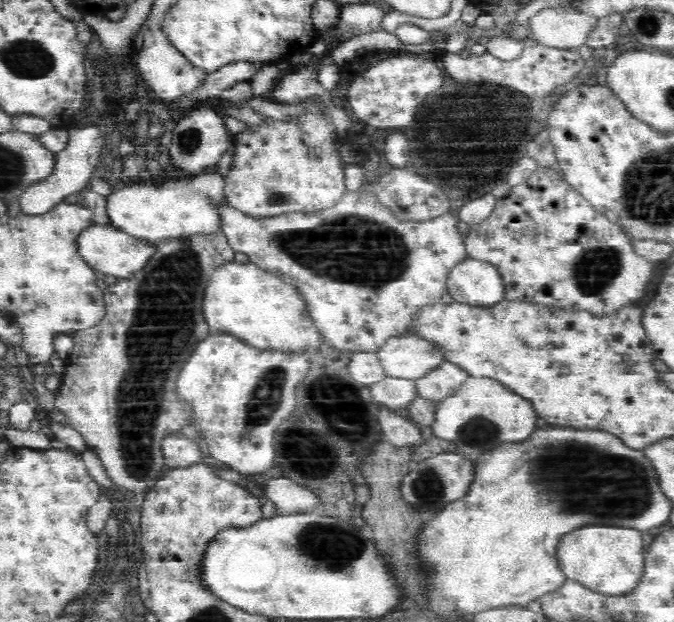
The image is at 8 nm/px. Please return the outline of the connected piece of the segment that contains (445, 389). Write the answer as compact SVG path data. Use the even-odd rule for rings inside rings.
M446 362L440 369L428 374L428 377L415 382L420 397L442 402L454 395L471 378L461 366Z

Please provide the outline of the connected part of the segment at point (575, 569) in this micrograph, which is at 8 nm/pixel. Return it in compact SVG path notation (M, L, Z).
M586 525L566 534L558 545L557 553L568 579L581 582L600 594L625 595L636 590L644 578L645 538L632 528Z

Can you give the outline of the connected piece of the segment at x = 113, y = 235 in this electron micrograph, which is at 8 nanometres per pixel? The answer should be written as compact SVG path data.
M94 225L78 238L81 256L88 262L92 269L116 277L119 281L131 280L141 272L149 261L156 256L158 247L137 237L131 237L127 232L114 226Z

